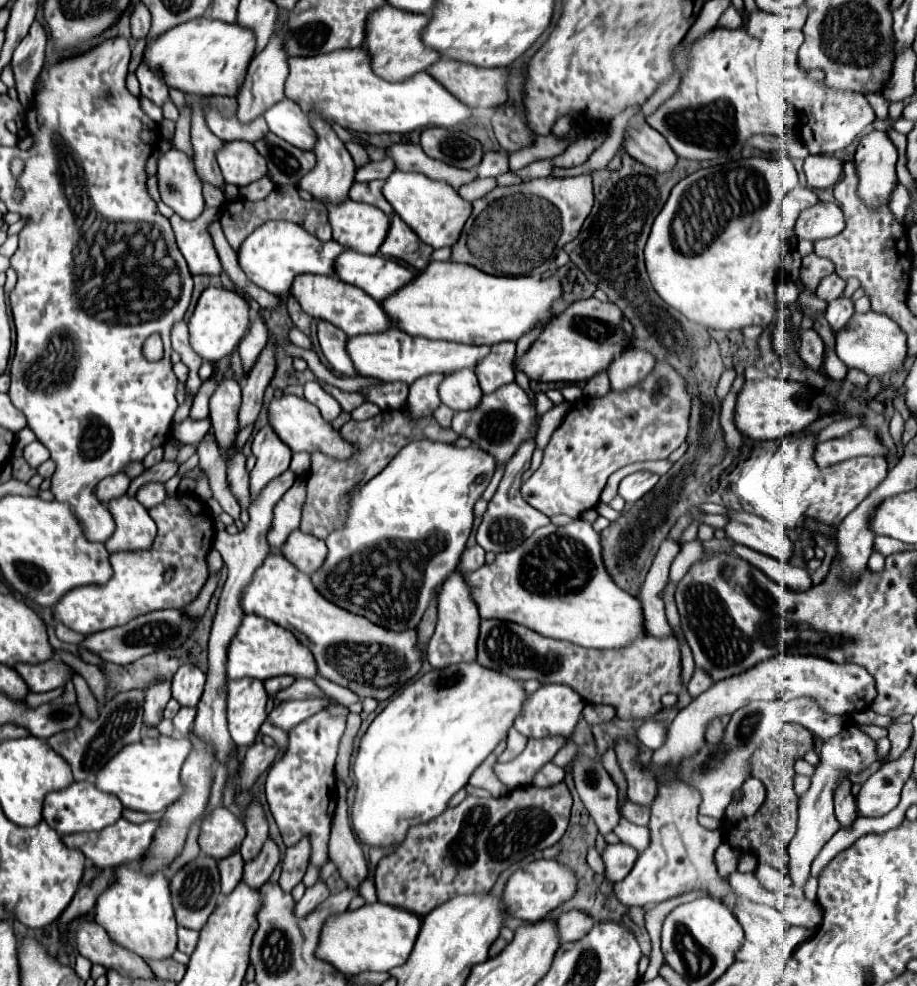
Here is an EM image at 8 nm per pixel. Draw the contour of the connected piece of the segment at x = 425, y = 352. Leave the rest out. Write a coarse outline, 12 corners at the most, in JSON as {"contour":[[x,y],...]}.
{"contour":[[349,337],[359,375],[413,383],[475,369],[489,345],[411,337]]}

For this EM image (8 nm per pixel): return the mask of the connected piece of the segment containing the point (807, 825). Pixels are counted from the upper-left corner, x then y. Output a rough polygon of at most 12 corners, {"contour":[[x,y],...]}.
{"contour":[[845,723],[823,743],[799,797],[789,845],[791,881],[805,889],[823,845],[841,829],[839,775],[877,761],[875,741]]}

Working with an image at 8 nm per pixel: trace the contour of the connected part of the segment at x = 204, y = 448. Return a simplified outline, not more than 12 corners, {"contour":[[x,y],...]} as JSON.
{"contour":[[211,437],[199,445],[199,467],[213,497],[239,519],[241,507],[225,481],[227,463]]}

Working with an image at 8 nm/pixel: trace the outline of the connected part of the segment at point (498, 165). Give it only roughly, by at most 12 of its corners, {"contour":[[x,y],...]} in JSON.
{"contour":[[485,153],[477,177],[497,177],[509,171],[505,153]]}

